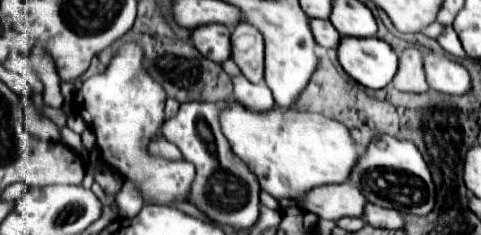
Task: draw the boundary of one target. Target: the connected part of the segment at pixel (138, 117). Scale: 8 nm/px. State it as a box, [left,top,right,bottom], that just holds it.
[75,43,195,205]

